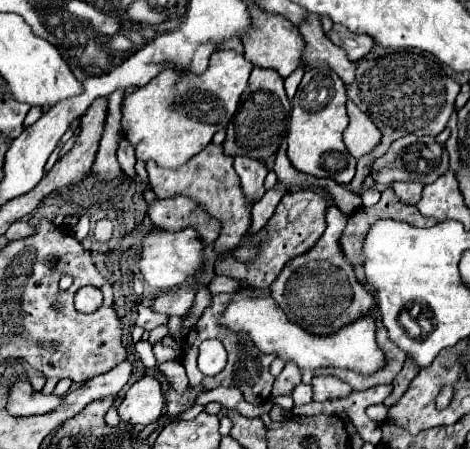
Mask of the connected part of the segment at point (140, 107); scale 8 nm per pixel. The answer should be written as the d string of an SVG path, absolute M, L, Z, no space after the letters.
M215 50L209 58L209 68L203 74L181 74L179 70L165 68L161 70L149 84L137 88L135 92L127 94L123 100L123 118L121 118L121 130L123 136L133 144L139 160L155 160L163 168L179 168L185 164L191 156L199 154L205 144L211 142L213 134L217 130L223 130L229 120L233 118L239 98L247 86L249 74L253 64L245 60L243 54L235 50Z

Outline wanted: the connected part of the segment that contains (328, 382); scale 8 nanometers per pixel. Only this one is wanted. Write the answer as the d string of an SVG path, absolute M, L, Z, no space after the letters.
M315 376L311 382L311 388L313 388L313 400L315 402L345 398L347 394L351 394L351 386L341 382L335 376Z

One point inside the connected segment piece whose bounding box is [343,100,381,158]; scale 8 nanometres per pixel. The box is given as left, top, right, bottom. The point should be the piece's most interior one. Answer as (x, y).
(360, 137)

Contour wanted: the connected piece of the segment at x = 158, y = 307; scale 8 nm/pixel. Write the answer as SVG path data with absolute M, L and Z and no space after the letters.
M181 288L181 290L173 290L169 294L161 294L159 298L155 298L151 302L151 310L157 314L167 314L167 316L185 316L189 312L189 308L193 306L193 298L195 292Z

